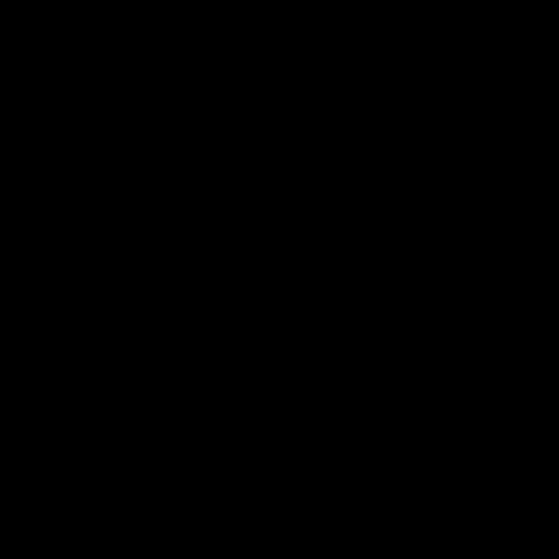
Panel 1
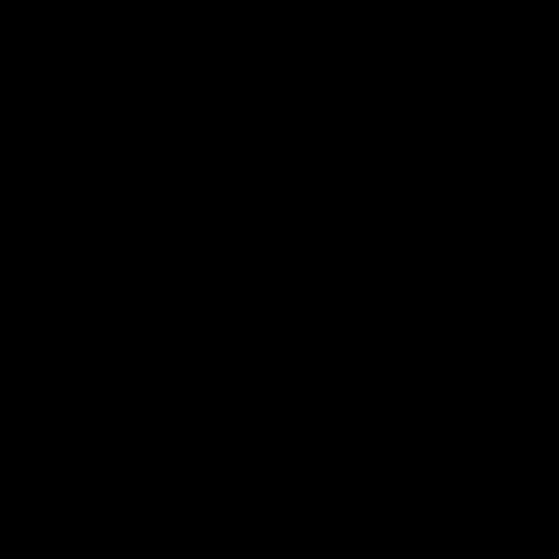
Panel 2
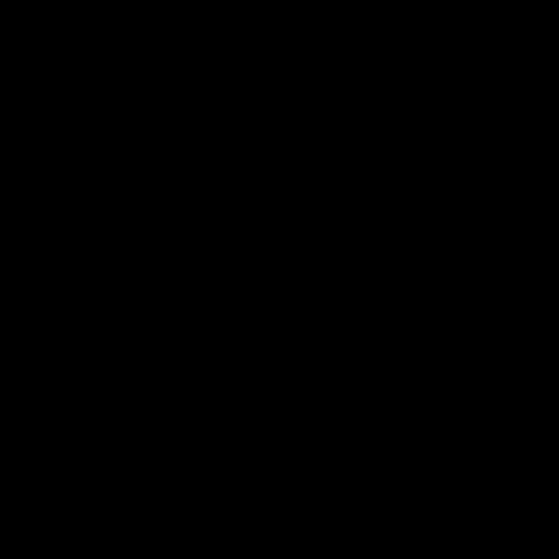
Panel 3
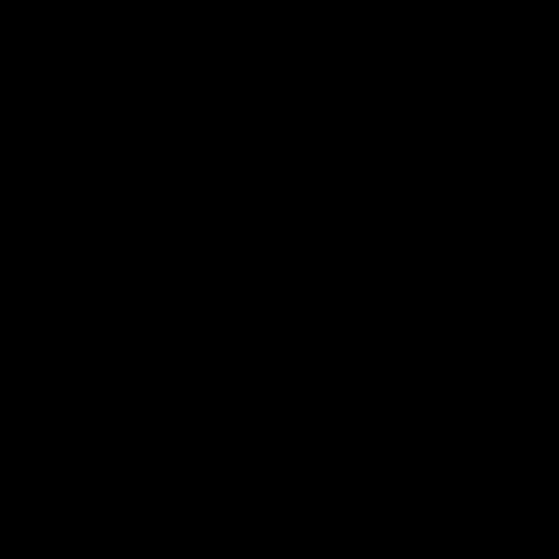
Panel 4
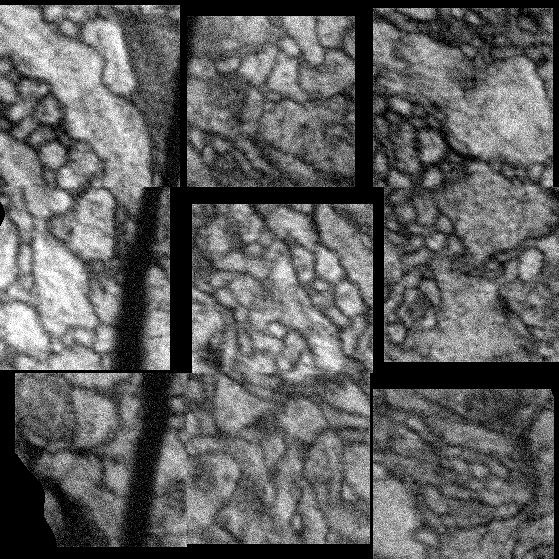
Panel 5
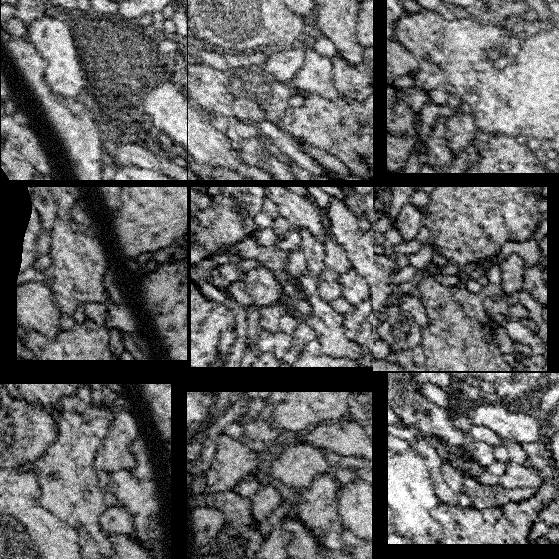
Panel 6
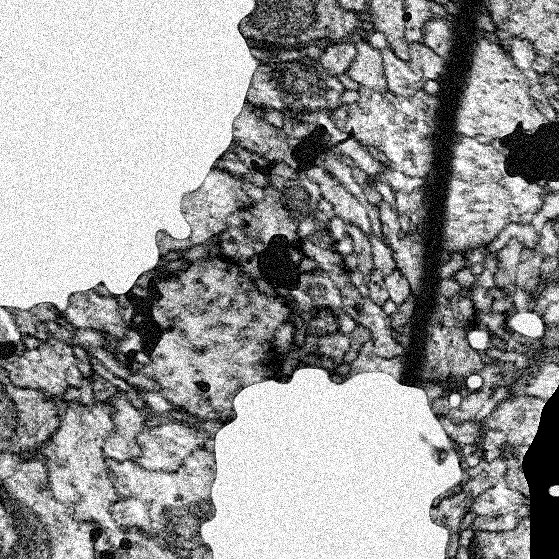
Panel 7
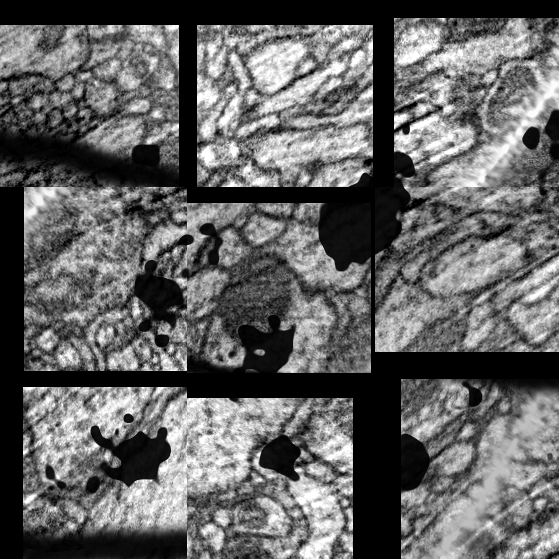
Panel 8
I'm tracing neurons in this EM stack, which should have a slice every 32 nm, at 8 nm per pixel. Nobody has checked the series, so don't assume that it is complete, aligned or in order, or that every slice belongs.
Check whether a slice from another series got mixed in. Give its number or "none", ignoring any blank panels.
8

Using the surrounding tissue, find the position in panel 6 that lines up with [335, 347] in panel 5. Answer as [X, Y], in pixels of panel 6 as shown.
[340, 333]

